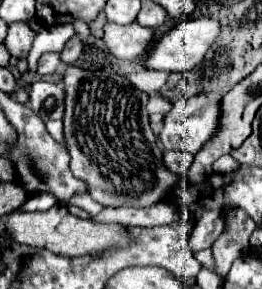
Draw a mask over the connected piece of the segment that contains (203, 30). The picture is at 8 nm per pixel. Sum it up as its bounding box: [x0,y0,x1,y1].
[145,17,221,71]

